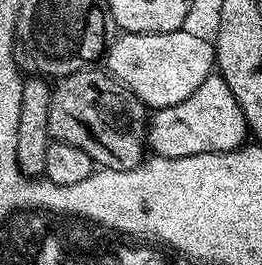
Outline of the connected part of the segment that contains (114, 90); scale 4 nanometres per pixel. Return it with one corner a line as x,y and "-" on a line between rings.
91,65
85,71
65,76
53,88
48,109
48,129
53,142
76,145
92,157
99,168
107,171
131,171
144,161
148,151
148,108
135,95
130,94
109,71

